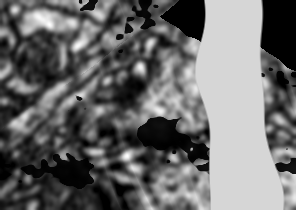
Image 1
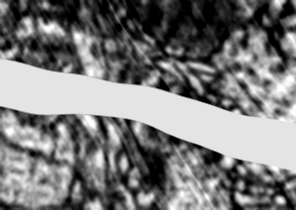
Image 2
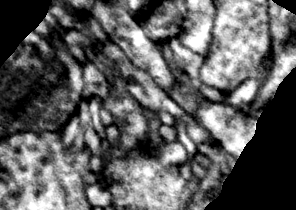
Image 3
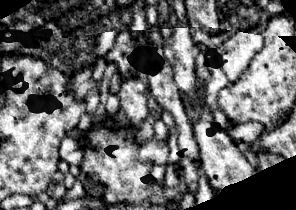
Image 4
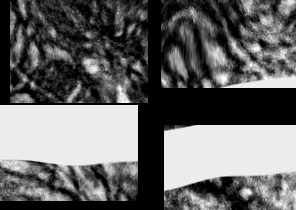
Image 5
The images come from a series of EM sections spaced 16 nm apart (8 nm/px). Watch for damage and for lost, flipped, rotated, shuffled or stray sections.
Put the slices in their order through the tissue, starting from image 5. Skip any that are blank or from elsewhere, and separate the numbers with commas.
5, 1, 2, 3, 4

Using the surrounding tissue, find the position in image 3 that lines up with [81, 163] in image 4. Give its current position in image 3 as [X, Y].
[114, 201]

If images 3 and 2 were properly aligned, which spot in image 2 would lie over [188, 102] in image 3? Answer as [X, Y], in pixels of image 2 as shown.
[97, 178]

